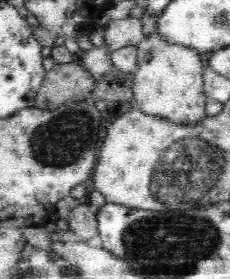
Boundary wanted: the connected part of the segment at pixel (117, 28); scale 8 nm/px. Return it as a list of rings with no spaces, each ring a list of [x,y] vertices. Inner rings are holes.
[[[132,16],[112,20],[104,29],[104,47],[109,52],[126,46],[137,46],[145,38],[142,32],[142,20]]]

